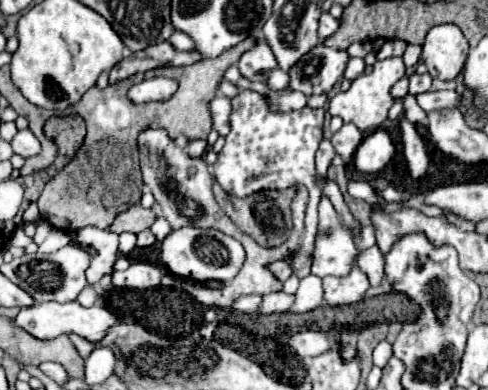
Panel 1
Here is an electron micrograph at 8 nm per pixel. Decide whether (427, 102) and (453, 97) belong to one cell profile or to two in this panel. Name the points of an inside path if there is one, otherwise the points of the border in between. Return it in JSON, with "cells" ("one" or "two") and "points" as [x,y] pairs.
{"cells":"one","points":[[431,104]]}

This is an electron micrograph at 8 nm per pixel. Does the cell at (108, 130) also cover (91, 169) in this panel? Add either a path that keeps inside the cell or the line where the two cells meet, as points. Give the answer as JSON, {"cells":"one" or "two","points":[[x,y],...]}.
{"cells":"one","points":[[98,147]]}

